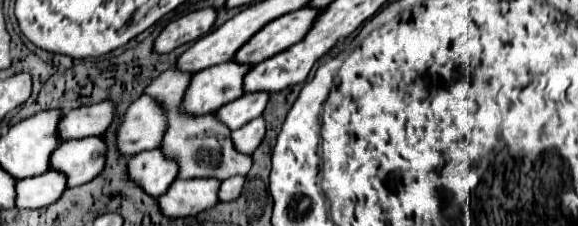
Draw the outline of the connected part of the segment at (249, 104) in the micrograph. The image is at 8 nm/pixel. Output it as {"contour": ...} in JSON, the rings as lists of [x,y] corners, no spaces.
{"contour":[[[255,91],[255,93],[245,93],[243,97],[223,105],[223,109],[219,109],[219,119],[229,127],[229,129],[239,129],[245,123],[249,123],[251,119],[263,115],[265,107],[269,101],[269,93],[265,91]]]}

